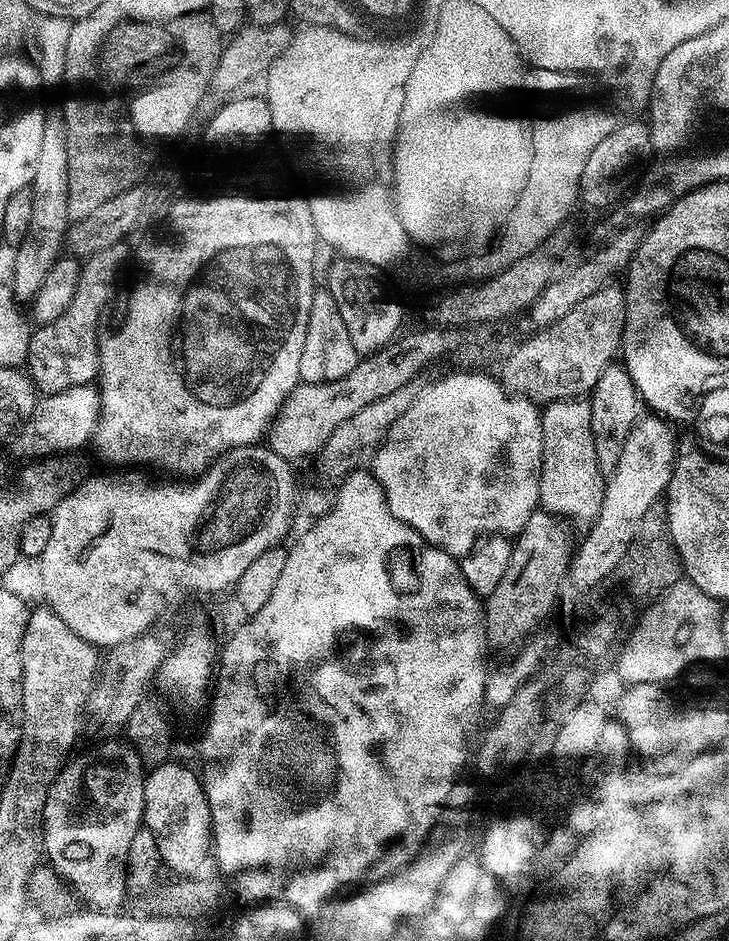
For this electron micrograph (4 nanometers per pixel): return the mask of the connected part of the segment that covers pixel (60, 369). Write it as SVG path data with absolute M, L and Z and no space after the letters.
M114 242L114 246L106 246L106 250L98 250L87 257L81 263L78 290L74 290L70 306L66 306L66 311L54 318L54 322L41 324L32 332L26 371L44 396L92 384L99 377L100 315L116 292L116 279L120 276L120 267L128 260L128 247L125 242Z

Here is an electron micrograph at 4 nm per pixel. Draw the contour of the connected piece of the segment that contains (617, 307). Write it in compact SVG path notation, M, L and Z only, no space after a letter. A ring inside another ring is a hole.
M616 282L604 284L588 298L582 298L582 302L563 318L558 318L558 322L521 339L521 344L505 358L498 371L499 379L509 393L537 402L561 400L567 396L583 397L591 393L598 378L602 378L602 370L617 359L625 322L623 287Z

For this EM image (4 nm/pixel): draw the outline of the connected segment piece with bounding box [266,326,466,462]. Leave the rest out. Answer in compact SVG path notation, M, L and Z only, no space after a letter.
M427 327L418 332L408 332L405 336L403 333L385 348L357 359L354 370L342 378L321 384L297 384L268 426L267 448L289 462L304 460L307 456L308 459L315 457L326 438L330 438L330 434L334 434L334 430L338 430L338 426L342 426L350 414L358 414L362 406L370 406L370 402L378 402L378 398L386 398L386 394L398 390L398 386L417 379L426 364L462 345L466 336L465 329L462 328Z

